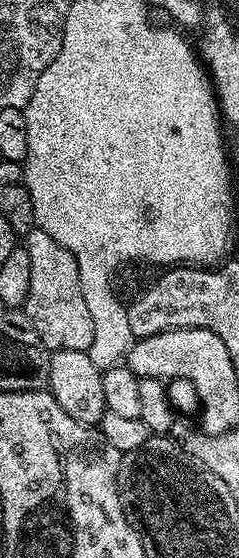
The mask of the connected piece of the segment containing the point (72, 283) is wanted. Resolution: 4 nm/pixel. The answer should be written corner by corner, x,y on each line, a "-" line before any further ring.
37,227
25,234
24,247
32,262
31,286
24,312
32,323
33,330
40,336
42,345
51,352
56,350
89,352
95,327
83,292
80,291
79,265
75,257
46,231

